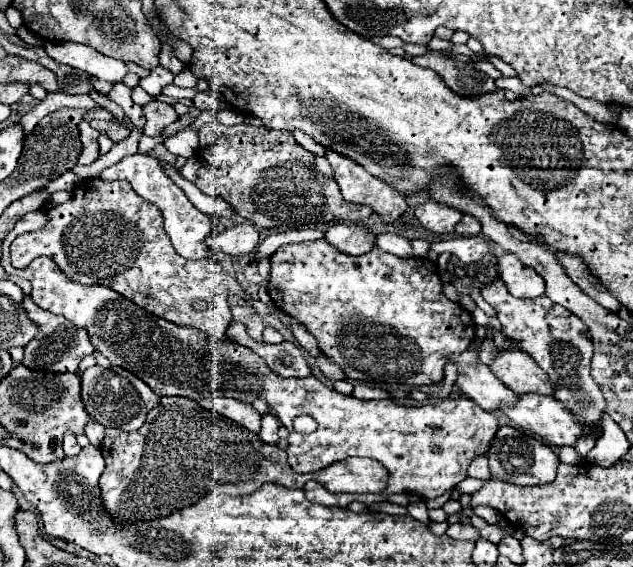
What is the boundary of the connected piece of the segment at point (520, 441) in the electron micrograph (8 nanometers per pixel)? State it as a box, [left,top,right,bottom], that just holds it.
[487,425,559,485]

